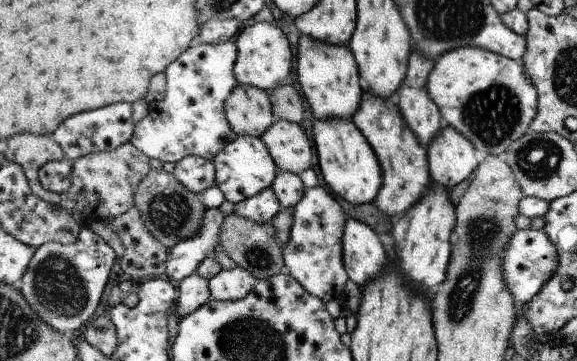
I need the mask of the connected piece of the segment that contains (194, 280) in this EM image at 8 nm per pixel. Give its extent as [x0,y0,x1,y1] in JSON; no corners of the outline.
[176,273,211,323]

